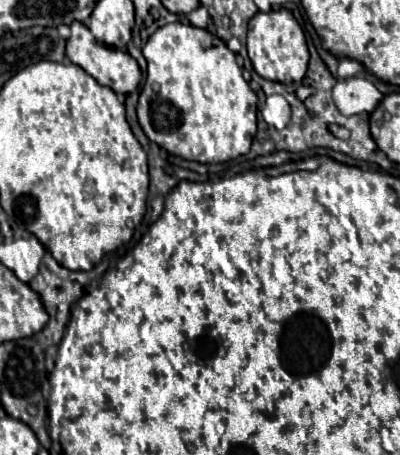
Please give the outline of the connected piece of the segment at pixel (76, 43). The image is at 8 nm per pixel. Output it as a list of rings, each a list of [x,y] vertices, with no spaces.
[[[74,21],[74,23],[70,25],[70,29],[72,29],[72,35],[70,35],[68,43],[66,43],[66,57],[68,57],[74,65],[82,67],[82,69],[84,69],[88,75],[92,75],[100,85],[110,87],[114,93],[128,95],[128,93],[132,93],[132,91],[138,87],[138,83],[140,83],[140,79],[142,79],[142,73],[140,73],[140,67],[138,67],[138,63],[134,61],[134,57],[130,57],[128,53],[124,53],[124,51],[120,51],[120,49],[110,49],[110,47],[104,47],[104,45],[96,43],[96,41],[94,41],[94,35],[90,33],[90,29],[88,29],[84,23],[80,23],[80,21]]]

